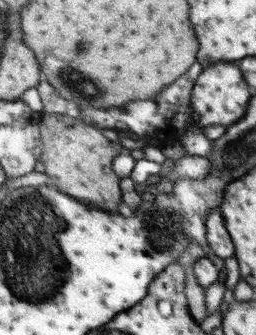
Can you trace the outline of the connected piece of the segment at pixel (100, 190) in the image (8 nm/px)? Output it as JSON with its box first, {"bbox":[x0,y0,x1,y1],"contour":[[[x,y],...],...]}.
{"bbox":[40,113,122,213],"contour":[[[47,113],[40,123],[44,145],[42,162],[45,172],[59,190],[65,190],[65,194],[83,200],[87,204],[99,206],[108,213],[117,213],[117,204],[122,198],[119,179],[114,175],[110,164],[113,158],[119,154],[119,143],[109,141],[101,129],[92,124],[87,125],[78,117],[71,117],[59,113]]]}

